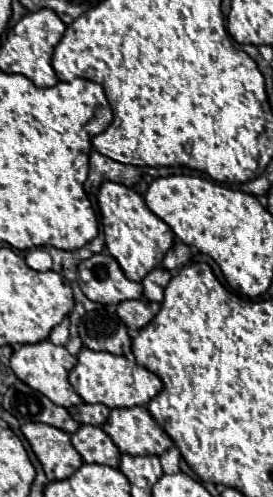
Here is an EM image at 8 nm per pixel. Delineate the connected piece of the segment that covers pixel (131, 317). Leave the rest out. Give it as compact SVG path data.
M124 300L118 304L118 316L130 330L140 330L154 318L154 312L146 300Z

